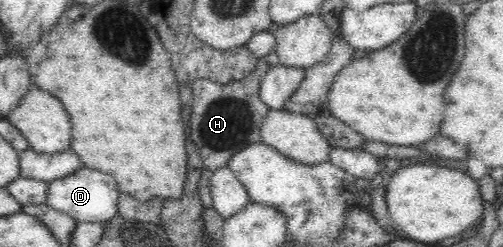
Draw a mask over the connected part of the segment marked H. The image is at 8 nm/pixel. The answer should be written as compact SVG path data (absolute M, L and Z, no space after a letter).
M264 59L248 76L229 84L220 84L206 79L193 80L192 103L189 119L190 135L196 149L201 154L205 169L212 172L227 166L230 158L239 150L260 143L260 128L270 109L266 107L259 96L261 80L268 72Z

